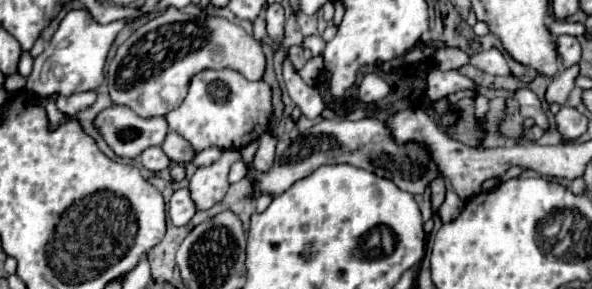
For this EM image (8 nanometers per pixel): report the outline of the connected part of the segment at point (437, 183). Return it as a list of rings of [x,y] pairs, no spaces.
[[[435,178],[433,182],[431,182],[431,208],[433,208],[433,212],[437,214],[437,210],[439,210],[439,206],[443,204],[443,200],[445,200],[445,180],[443,178]]]

